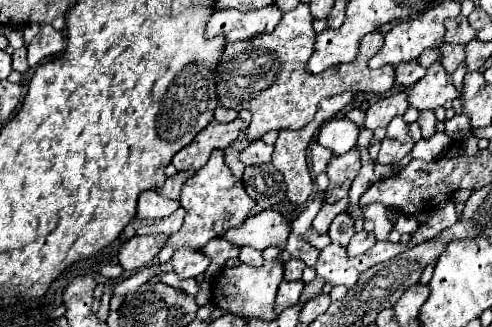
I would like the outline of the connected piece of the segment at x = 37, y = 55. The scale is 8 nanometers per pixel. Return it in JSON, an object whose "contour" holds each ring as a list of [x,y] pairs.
{"contour":[[[44,24],[34,40],[28,44],[28,66],[40,64],[44,58],[60,54],[64,50],[64,36],[62,32],[54,30],[52,26]]]}

